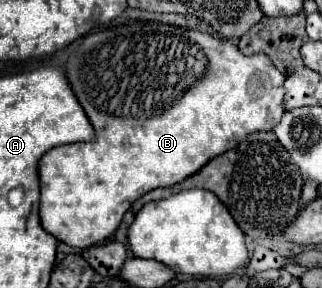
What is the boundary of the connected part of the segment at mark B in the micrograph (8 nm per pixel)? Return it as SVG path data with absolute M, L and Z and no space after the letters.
M129 20L127 24L121 26L109 26L109 28L99 28L97 32L89 34L83 38L83 42L69 54L65 62L65 76L69 80L69 86L73 94L77 96L79 104L83 106L93 130L95 130L95 140L91 142L75 142L75 144L63 144L51 148L43 158L39 160L39 188L41 188L41 200L39 200L39 218L41 226L45 232L55 236L59 242L65 242L69 246L77 248L89 248L97 242L103 242L109 238L121 224L123 214L131 208L127 204L133 204L137 198L147 194L153 188L159 186L173 186L191 174L195 174L201 166L205 166L211 158L235 148L239 142L243 142L251 132L259 130L273 130L275 124L281 120L281 114L285 112L285 76L273 66L273 62L265 54L253 54L245 56L233 42L197 32L191 28L179 28L171 24L161 24L161 22L141 22L141 20Z

